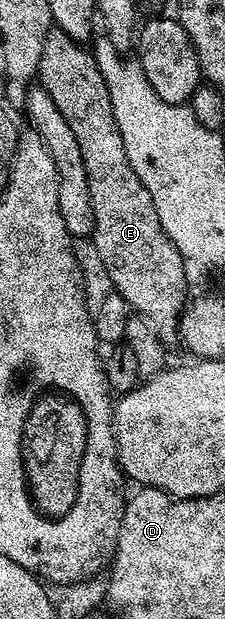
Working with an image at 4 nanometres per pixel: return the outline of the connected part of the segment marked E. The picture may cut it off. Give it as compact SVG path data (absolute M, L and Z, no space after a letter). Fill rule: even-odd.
M54 27L46 35L46 43L42 47L38 85L48 92L50 99L54 99L58 111L62 111L66 124L70 126L74 139L78 139L82 163L86 166L86 183L90 183L90 203L94 203L94 231L91 241L96 244L98 254L109 272L113 290L120 293L122 299L126 299L133 314L145 317L165 346L172 347L178 341L180 314L190 297L190 282L186 279L184 260L182 255L178 255L178 247L170 243L166 231L162 231L162 223L158 223L158 211L154 211L154 199L150 199L150 191L142 187L142 179L134 175L134 167L130 167L130 159L126 159L122 131L118 131L118 123L114 123L110 91L106 91L106 79L102 79L98 63L81 42L70 39L66 31Z

